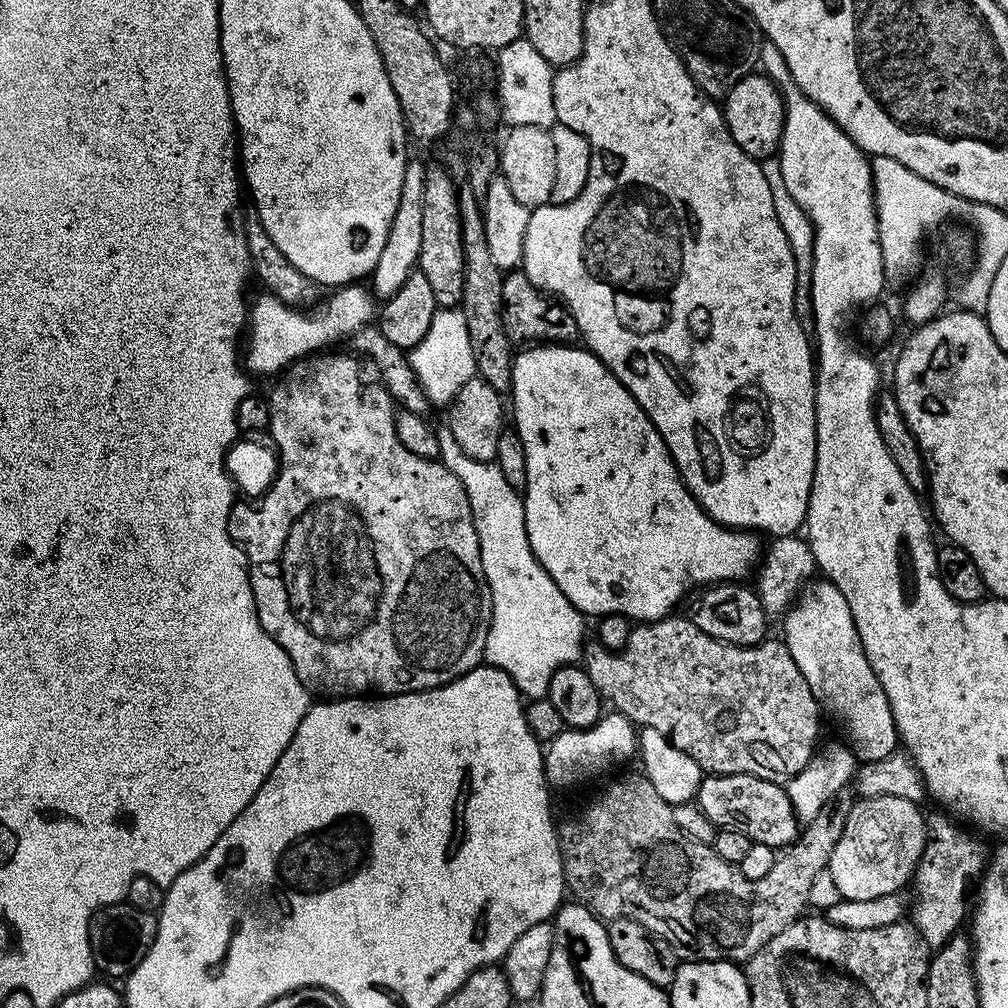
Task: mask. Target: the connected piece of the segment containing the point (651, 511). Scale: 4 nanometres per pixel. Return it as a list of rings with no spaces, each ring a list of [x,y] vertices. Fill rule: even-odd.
[[[537,344],[525,347],[515,353],[512,362],[512,386],[510,389],[510,412],[516,415],[514,430],[522,437],[522,446],[526,450],[526,482],[522,489],[525,512],[525,530],[533,553],[546,572],[557,584],[558,590],[569,599],[577,611],[585,617],[601,618],[608,615],[624,615],[631,622],[651,622],[662,620],[677,611],[676,603],[691,590],[692,584],[711,586],[725,582],[740,582],[744,576],[753,575],[762,556],[762,544],[748,530],[726,528],[714,518],[704,513],[704,508],[692,497],[690,490],[684,485],[676,463],[668,452],[666,442],[662,442],[662,434],[650,422],[650,418],[638,406],[638,402],[618,382],[618,378],[602,363],[593,352],[584,346],[566,344]]]

